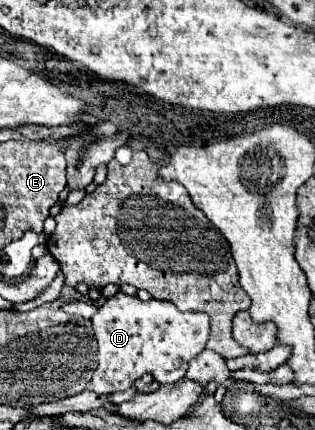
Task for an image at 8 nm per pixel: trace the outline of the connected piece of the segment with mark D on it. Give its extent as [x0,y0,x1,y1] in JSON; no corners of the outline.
[91,293,209,389]

